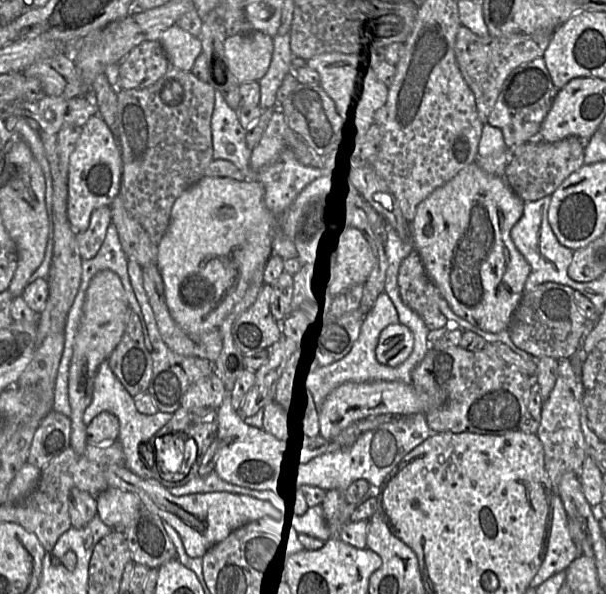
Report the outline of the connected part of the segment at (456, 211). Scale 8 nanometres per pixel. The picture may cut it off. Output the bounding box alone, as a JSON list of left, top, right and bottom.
[411,162,530,333]

